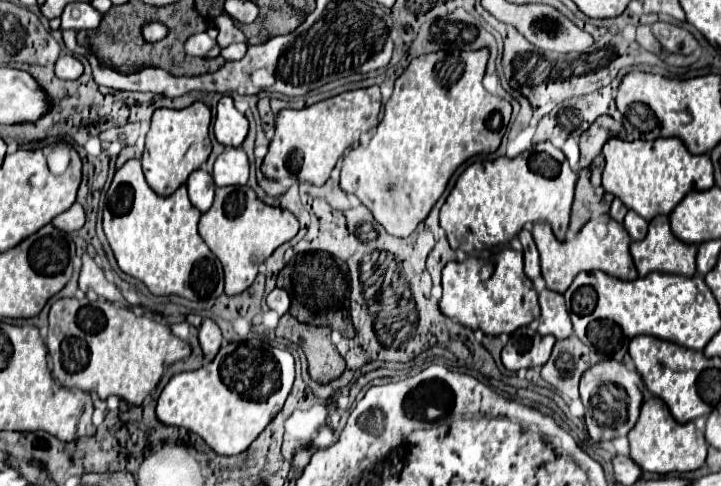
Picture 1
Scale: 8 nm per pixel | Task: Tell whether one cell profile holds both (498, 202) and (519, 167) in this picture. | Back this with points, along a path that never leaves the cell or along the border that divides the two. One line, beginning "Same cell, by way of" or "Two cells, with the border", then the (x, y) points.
Same cell, by way of (500, 203)

